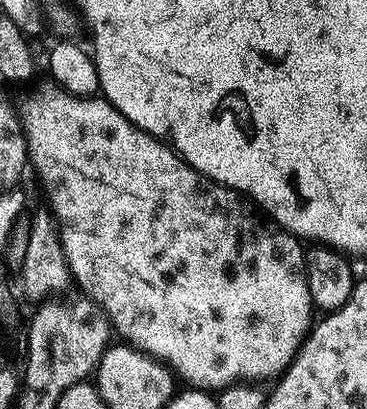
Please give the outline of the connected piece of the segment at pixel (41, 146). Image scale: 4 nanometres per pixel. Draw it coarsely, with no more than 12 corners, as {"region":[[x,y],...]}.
{"region":[[103,96],[22,105],[71,280],[219,391],[314,324],[301,238]]}

